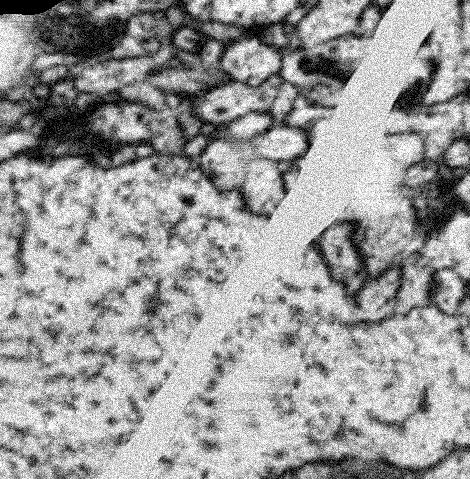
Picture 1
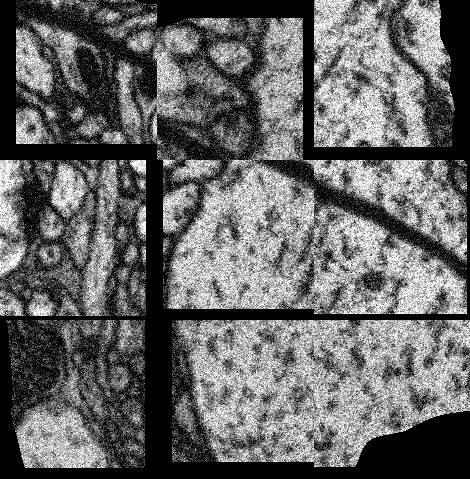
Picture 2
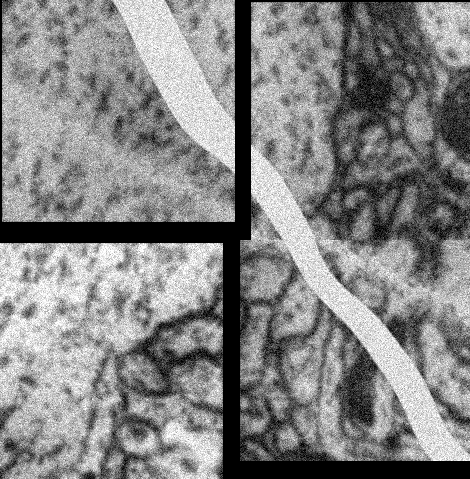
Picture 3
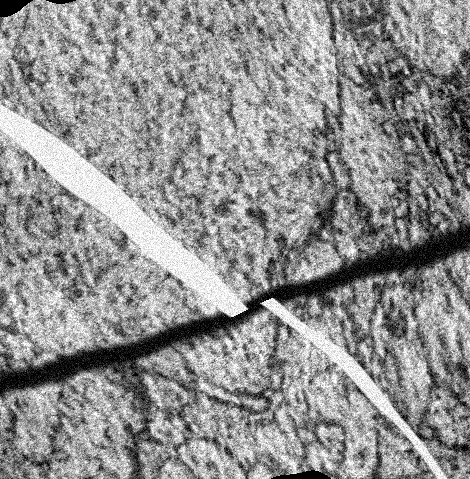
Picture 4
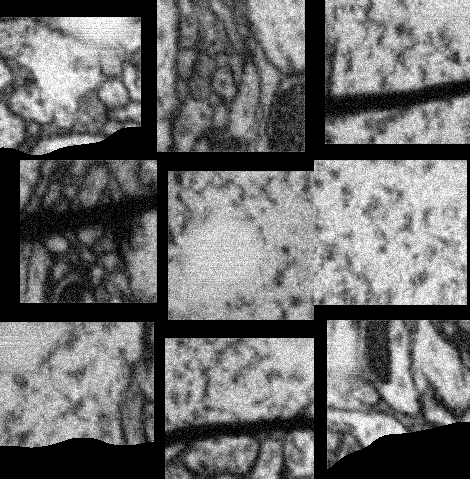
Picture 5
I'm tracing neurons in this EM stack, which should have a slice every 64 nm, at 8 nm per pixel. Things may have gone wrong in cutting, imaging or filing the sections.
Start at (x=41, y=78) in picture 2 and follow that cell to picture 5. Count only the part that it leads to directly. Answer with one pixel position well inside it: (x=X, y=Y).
(x=439, y=359)

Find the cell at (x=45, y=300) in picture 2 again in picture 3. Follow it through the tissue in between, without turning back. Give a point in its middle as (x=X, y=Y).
(x=462, y=173)

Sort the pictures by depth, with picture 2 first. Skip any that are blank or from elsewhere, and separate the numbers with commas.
2, 5, 3, 1, 4

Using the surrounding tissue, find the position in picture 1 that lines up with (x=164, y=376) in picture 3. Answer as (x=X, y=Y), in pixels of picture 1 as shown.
(x=383, y=267)

